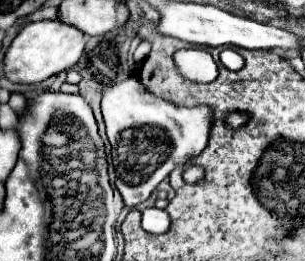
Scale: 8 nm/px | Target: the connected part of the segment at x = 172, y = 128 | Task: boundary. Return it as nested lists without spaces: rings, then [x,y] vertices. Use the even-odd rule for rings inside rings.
[[[129,77],[105,89],[101,97],[101,113],[117,173],[115,185],[123,203],[131,209],[143,203],[175,167],[185,165],[191,157],[201,153],[213,129],[213,109],[209,105],[191,109],[173,107],[169,101],[153,97],[149,91],[141,95],[141,83],[137,77]]]

